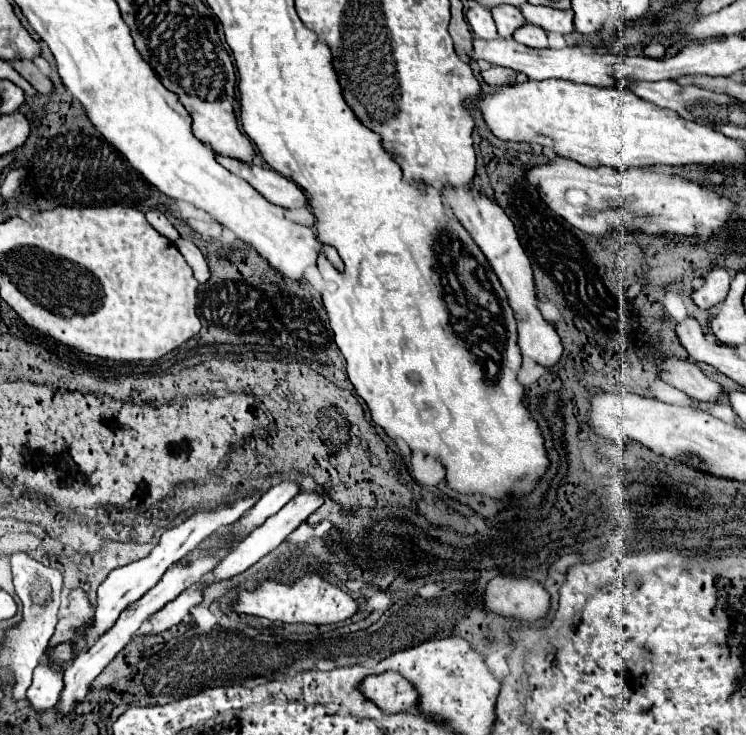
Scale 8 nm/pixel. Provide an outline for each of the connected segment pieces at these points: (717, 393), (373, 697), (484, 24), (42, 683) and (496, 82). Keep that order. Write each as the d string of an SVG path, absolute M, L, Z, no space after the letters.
M672 357L672 359L658 363L658 369L660 369L660 379L664 379L672 387L684 391L686 395L690 395L696 401L714 405L714 403L718 403L720 399L726 397L722 385L716 383L714 379L706 377L690 361L682 361L682 359Z
M398 673L370 675L362 681L360 689L370 701L384 709L384 713L404 713L416 709L416 689L412 689L410 681Z
M474 5L468 9L466 13L468 17L468 23L474 31L476 37L480 39L498 39L498 33L496 33L496 25L492 21L492 15L490 15L490 9L484 7L484 5Z
M42 657L40 665L34 669L34 679L26 693L28 705L36 713L42 713L56 705L56 697L60 697L60 689L64 687L62 675L64 673L48 673L48 669L44 669L44 657Z
M486 67L486 69L482 69L482 79L492 87L516 85L516 83L528 81L528 77L524 73L516 73L514 69L508 69L508 67Z

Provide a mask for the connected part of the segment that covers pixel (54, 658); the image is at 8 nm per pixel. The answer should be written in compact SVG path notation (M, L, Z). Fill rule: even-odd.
M64 641L48 649L48 667L54 671L64 669L74 659L76 659L76 645L72 645L72 641Z

